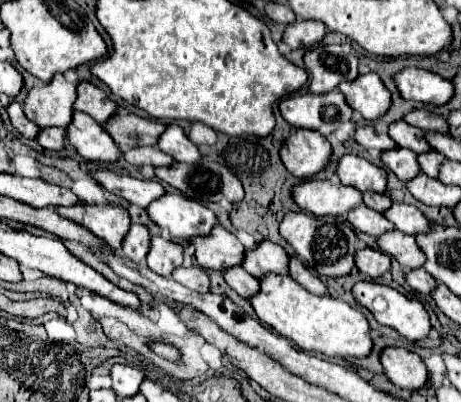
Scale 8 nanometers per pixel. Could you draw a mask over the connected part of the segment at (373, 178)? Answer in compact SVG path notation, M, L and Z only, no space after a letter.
M344 155L336 167L342 185L352 185L360 191L386 191L386 169L372 165L358 155Z

